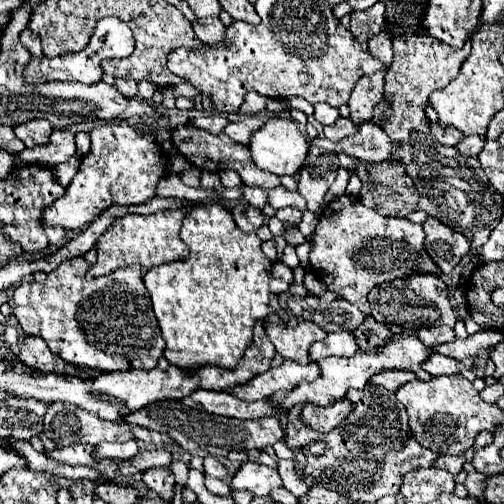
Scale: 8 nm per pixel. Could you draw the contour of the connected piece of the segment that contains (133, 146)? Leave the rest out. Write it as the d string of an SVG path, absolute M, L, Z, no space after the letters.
M169 116L157 118L147 132L137 132L125 122L103 124L91 130L89 154L81 158L79 172L65 188L65 194L43 212L43 222L63 226L65 230L81 230L109 206L141 204L155 196L157 182L167 172L167 156L155 140L157 132L161 130L169 130Z

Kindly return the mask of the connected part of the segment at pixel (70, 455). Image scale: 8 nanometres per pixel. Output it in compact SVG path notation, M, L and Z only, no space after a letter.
M71 444L71 446L65 446L65 448L57 448L53 452L49 452L47 456L51 456L53 460L57 462L63 462L63 464L81 464L81 466L93 466L95 464L95 458L93 458L93 448L89 444Z

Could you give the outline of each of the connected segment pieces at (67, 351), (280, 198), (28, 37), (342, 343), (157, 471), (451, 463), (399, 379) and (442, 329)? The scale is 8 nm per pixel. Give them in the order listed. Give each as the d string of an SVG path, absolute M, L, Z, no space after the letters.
M69 258L61 262L55 270L51 270L43 284L23 282L15 288L13 312L25 334L43 338L53 354L59 354L65 362L71 362L75 366L87 366L99 372L155 368L157 360L165 350L165 342L161 338L161 330L151 308L149 292L143 284L141 268L127 266L123 270L115 270L113 274L101 278L87 278L87 268L89 264L83 258Z
M277 186L277 188L269 190L269 204L271 204L273 208L293 206L293 208L299 208L301 212L307 210L305 198L303 198L299 192L291 192L291 190L287 190L285 186Z
M27 28L27 30L23 30L23 34L21 34L21 42L23 42L23 46L31 52L31 56L33 56L33 54L35 54L37 58L39 58L39 56L43 56L41 38L39 38L39 36L35 36L35 32L31 32L29 28Z
M331 332L325 340L313 342L309 350L311 362L317 362L325 356L351 356L357 352L357 340L349 332Z
M161 466L161 468L151 468L143 474L143 482L149 490L155 490L163 500L173 498L173 486L175 486L175 476L171 472L171 466Z
M439 456L435 460L435 468L443 468L447 472L451 472L453 476L457 476L463 470L465 458L463 456Z
M387 370L377 374L375 378L371 378L371 386L379 386L385 388L389 392L395 392L399 386L403 386L405 382L409 382L411 378L417 378L413 372L401 372L401 370Z
M431 326L431 328L421 328L421 330L417 332L417 336L419 336L419 340L421 340L427 348L433 348L433 346L437 346L437 344L447 344L447 342L451 342L451 340L455 338L455 332L453 332L453 328L449 328L449 326Z

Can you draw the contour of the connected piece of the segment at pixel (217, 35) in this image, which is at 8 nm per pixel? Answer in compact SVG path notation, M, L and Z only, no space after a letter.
M197 18L191 26L203 44L207 42L211 46L219 46L223 42L225 24L219 18Z

